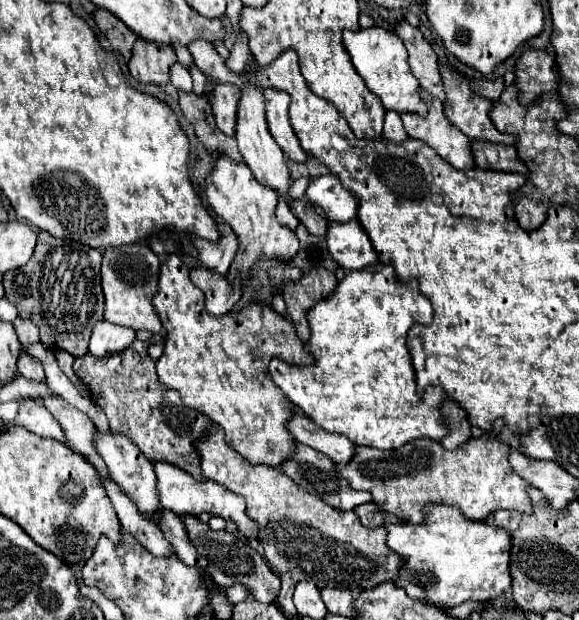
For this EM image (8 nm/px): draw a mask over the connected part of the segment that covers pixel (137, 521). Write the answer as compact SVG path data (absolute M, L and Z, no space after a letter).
M100 478L100 482L118 514L122 532L132 532L136 536L136 540L142 542L142 546L146 546L146 550L150 550L152 554L174 554L172 546L166 542L162 532L158 530L158 526L154 522L150 522L136 508L130 494L126 494L112 478Z

